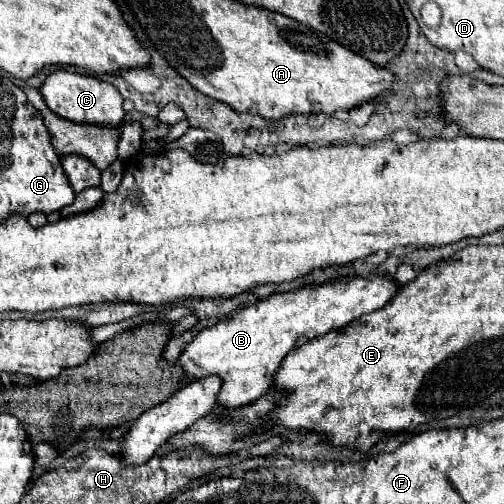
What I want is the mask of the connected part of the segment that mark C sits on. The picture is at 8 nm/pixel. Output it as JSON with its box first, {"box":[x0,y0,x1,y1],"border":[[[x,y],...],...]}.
{"box":[40,70,124,126],"border":[[[54,70],[48,74],[48,78],[44,80],[40,94],[46,102],[46,106],[62,116],[68,118],[72,122],[88,122],[88,124],[108,124],[108,126],[120,126],[122,118],[124,118],[124,108],[122,108],[122,96],[120,92],[108,84],[102,82],[94,76],[86,76],[86,74],[78,74],[78,72],[70,72],[70,70]]]}

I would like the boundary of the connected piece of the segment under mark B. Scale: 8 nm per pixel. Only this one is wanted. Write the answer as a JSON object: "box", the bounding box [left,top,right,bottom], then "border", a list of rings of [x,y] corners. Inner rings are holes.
{"box":[180,276,398,408],"border":[[[366,276],[366,278],[350,278],[348,282],[332,282],[332,284],[320,284],[320,286],[306,286],[290,292],[278,292],[262,298],[260,302],[246,306],[232,314],[226,320],[220,320],[216,326],[204,328],[196,340],[192,340],[182,356],[180,356],[180,366],[186,370],[188,376],[200,378],[200,376],[210,376],[216,374],[222,378],[222,388],[218,394],[218,404],[224,408],[240,408],[246,404],[256,402],[260,396],[264,396],[272,386],[274,386],[274,376],[284,362],[284,356],[288,352],[300,348],[306,344],[306,340],[314,340],[330,330],[338,330],[348,326],[352,320],[356,320],[362,314],[376,312],[396,296],[398,284],[390,276]]]}

